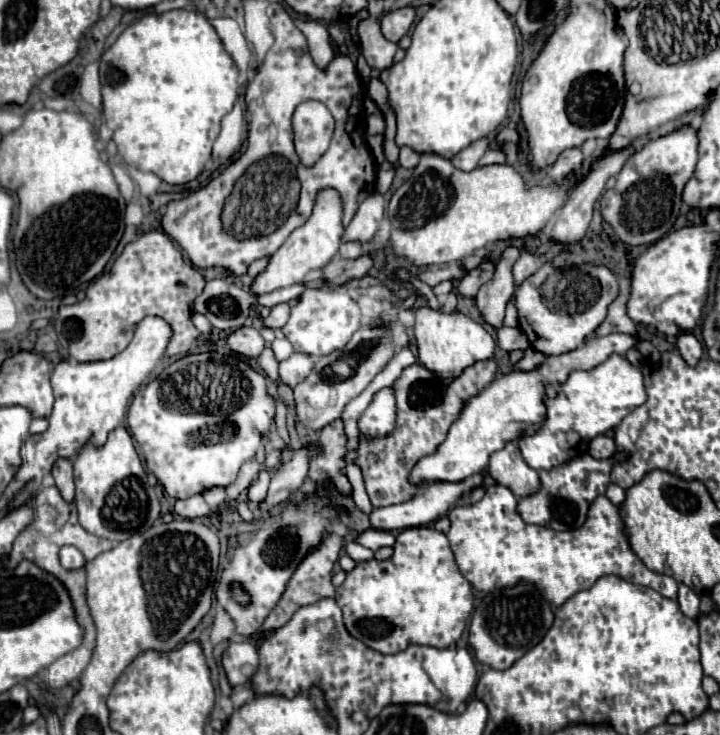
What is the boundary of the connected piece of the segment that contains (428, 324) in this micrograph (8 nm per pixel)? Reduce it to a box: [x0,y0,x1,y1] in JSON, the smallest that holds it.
[416,307,494,385]

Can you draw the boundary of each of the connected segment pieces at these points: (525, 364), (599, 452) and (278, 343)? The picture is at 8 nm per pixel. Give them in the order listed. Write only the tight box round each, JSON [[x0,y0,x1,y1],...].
[[512,347,546,371],[588,437,614,459],[272,338,294,362]]

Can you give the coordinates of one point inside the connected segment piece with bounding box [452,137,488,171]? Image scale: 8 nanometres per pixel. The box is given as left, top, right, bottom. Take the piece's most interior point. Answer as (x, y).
(467, 159)

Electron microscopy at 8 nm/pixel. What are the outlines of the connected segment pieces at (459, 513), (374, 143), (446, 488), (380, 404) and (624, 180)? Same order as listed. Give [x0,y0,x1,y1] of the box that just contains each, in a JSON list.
[[446,485,676,607],[368,135,384,165],[370,475,482,531],[358,387,396,439],[602,129,696,245]]

